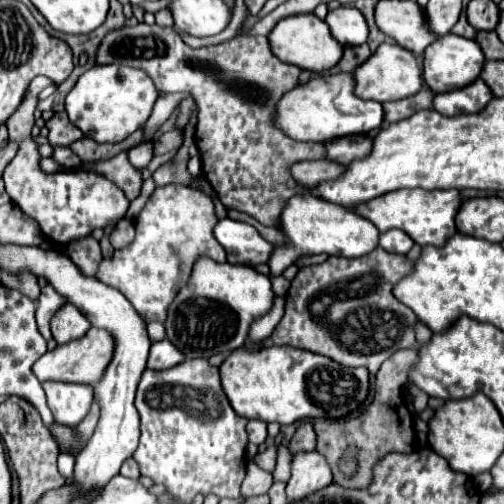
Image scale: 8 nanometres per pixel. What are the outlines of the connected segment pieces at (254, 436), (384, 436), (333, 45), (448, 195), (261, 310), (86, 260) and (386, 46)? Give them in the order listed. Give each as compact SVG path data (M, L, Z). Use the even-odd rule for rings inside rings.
M249 421L247 423L247 435L249 435L249 441L255 443L255 445L261 445L267 437L267 423L263 421Z
M403 349L381 365L381 369L375 375L375 399L367 407L367 411L359 415L357 419L349 419L349 421L317 419L315 421L317 425L313 423L315 433L317 433L317 451L323 457L327 457L327 463L333 471L333 483L349 487L349 489L367 489L373 481L373 467L387 453L413 453L415 451L413 417L403 399L403 383L407 383L407 369L411 369L415 359L417 359L415 349ZM349 445L359 447L359 477L355 479L345 479L343 473L337 469L339 455L343 455L343 451Z
M313 13L291 15L291 17L281 19L275 25L275 29L269 33L269 43L271 43L271 51L281 61L297 65L297 67L307 69L307 71L315 71L315 73L321 73L321 71L335 67L343 57L343 45L339 45L335 41L335 37L331 37L329 25Z
M401 189L395 193L385 193L367 205L359 205L355 211L369 219L381 233L393 227L403 229L417 245L435 245L441 247L457 229L455 229L455 213L461 207L461 195L457 189Z
M201 257L193 267L189 283L169 307L165 321L167 339L189 359L209 359L217 351L229 355L245 345L251 323L271 311L273 299L275 293L267 275L257 273L249 265L215 263L209 257Z
M87 235L87 237L79 239L79 241L71 241L71 243L67 245L67 255L71 257L71 261L73 261L79 269L83 269L81 273L91 275L91 277L95 275L97 265L99 265L99 261L103 259L99 241L95 241L91 235Z
M381 43L377 51L355 69L355 81L357 81L357 95L371 101L399 101L405 97L411 97L423 89L423 75L421 65L417 63L415 55L409 49L403 49L397 43Z

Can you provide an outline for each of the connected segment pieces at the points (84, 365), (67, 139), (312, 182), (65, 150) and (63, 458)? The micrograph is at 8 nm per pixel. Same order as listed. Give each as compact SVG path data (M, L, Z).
M91 327L87 335L83 335L81 339L57 345L53 351L47 351L39 361L35 361L33 365L33 373L35 377L45 383L45 381L65 381L65 383L85 383L85 385L95 385L99 381L99 377L103 375L105 367L111 361L111 353L113 353L113 339L109 333L105 333L103 329Z
M65 111L53 115L47 121L47 129L49 129L49 143L51 145L71 145L73 141L83 137L83 131L69 121Z
M319 159L319 161L299 161L289 167L289 173L299 185L303 185L305 189L311 189L325 179L339 177L341 169L343 169L343 165L339 165L339 163Z
M53 147L51 159L55 159L57 163L61 163L65 167L79 167L81 165L79 157L75 157L75 153L71 153L69 147Z
M61 453L61 455L58 456L58 470L65 479L71 479L71 477L73 477L74 465L75 457L73 457L73 455L69 455L69 453Z

